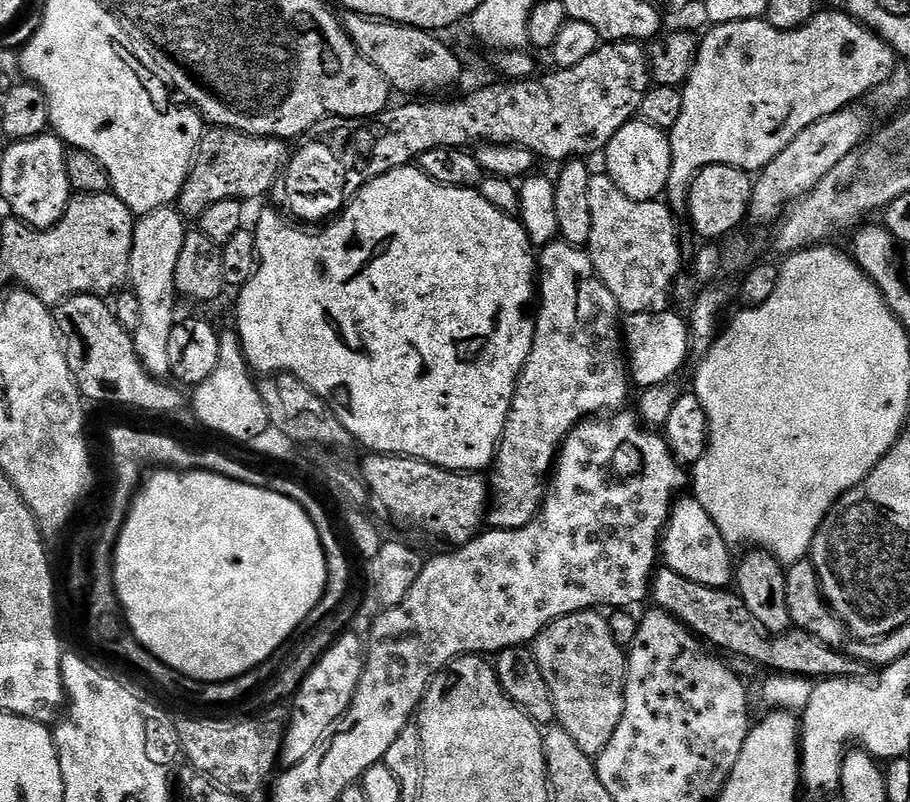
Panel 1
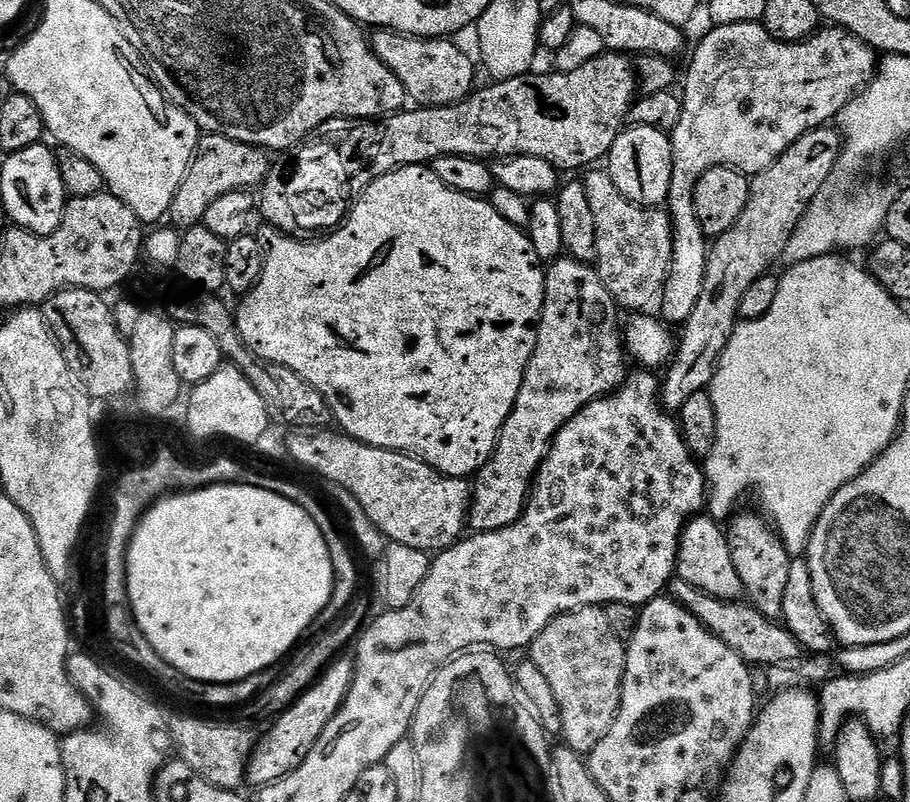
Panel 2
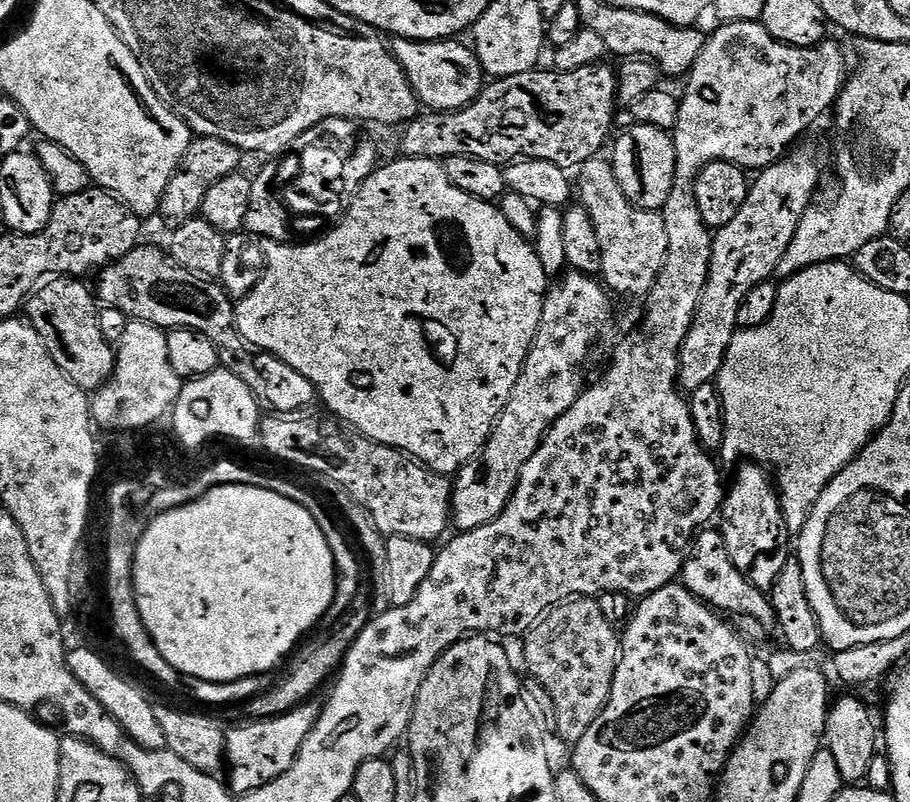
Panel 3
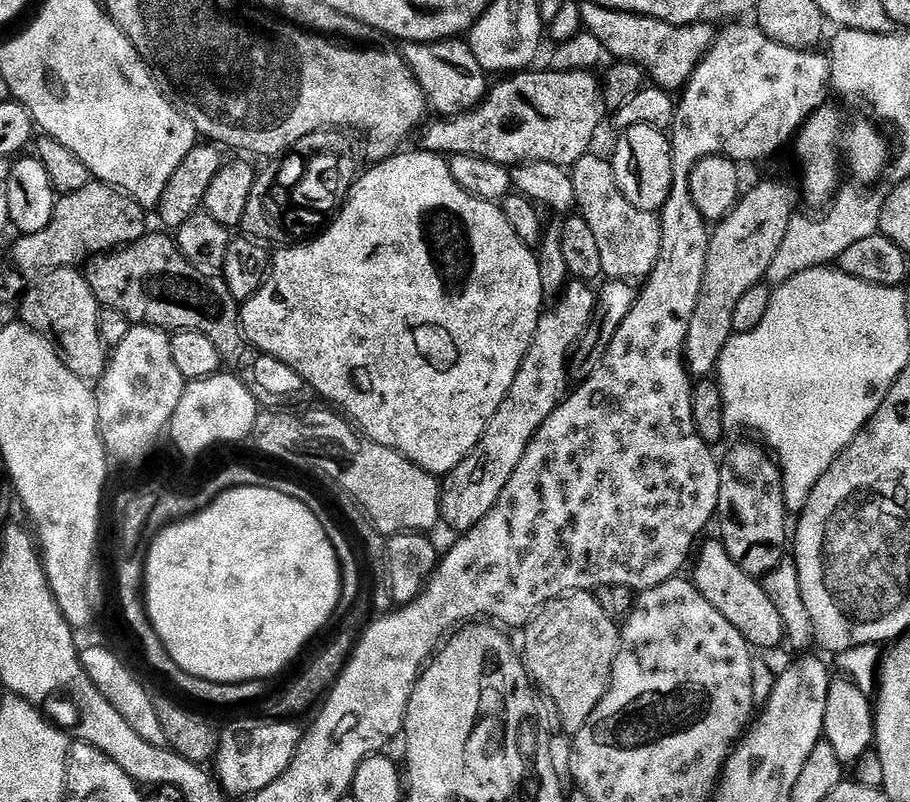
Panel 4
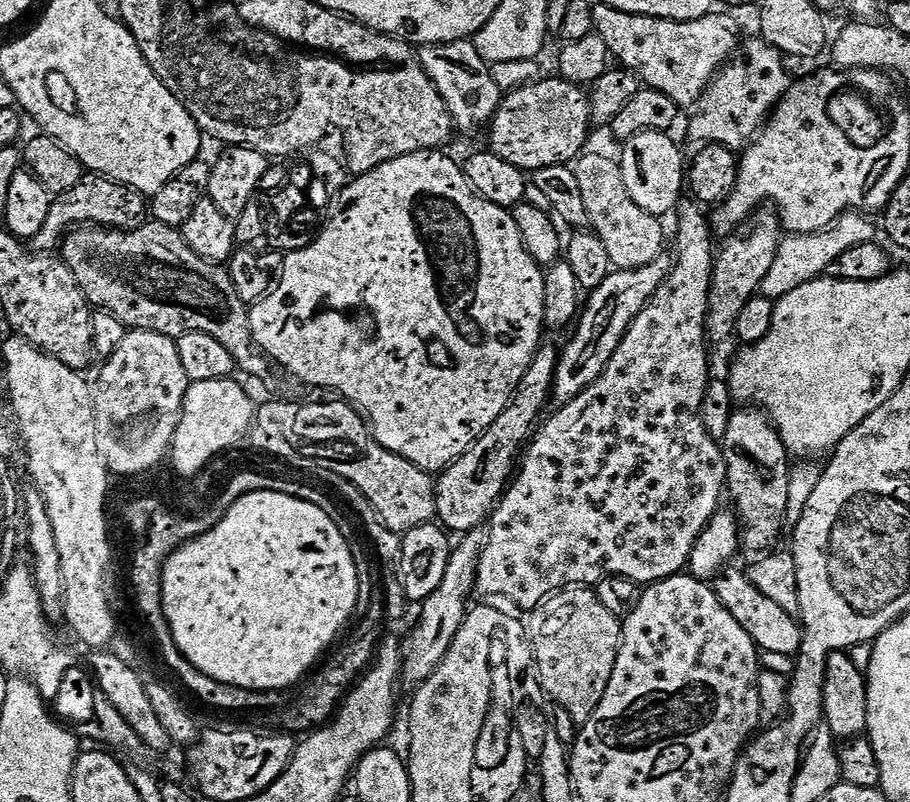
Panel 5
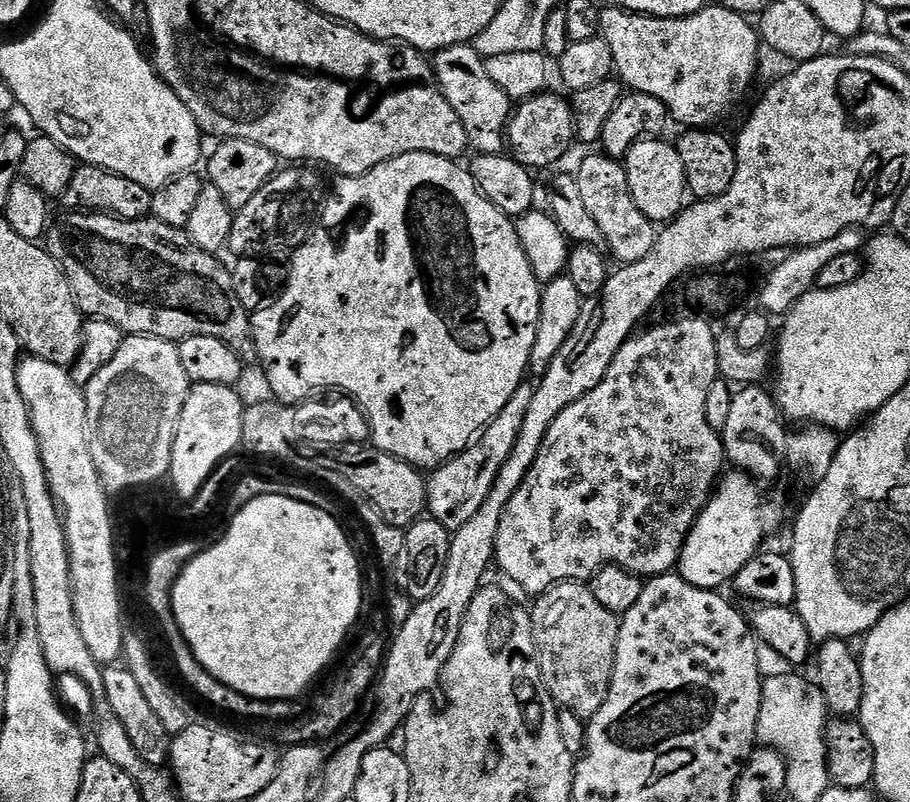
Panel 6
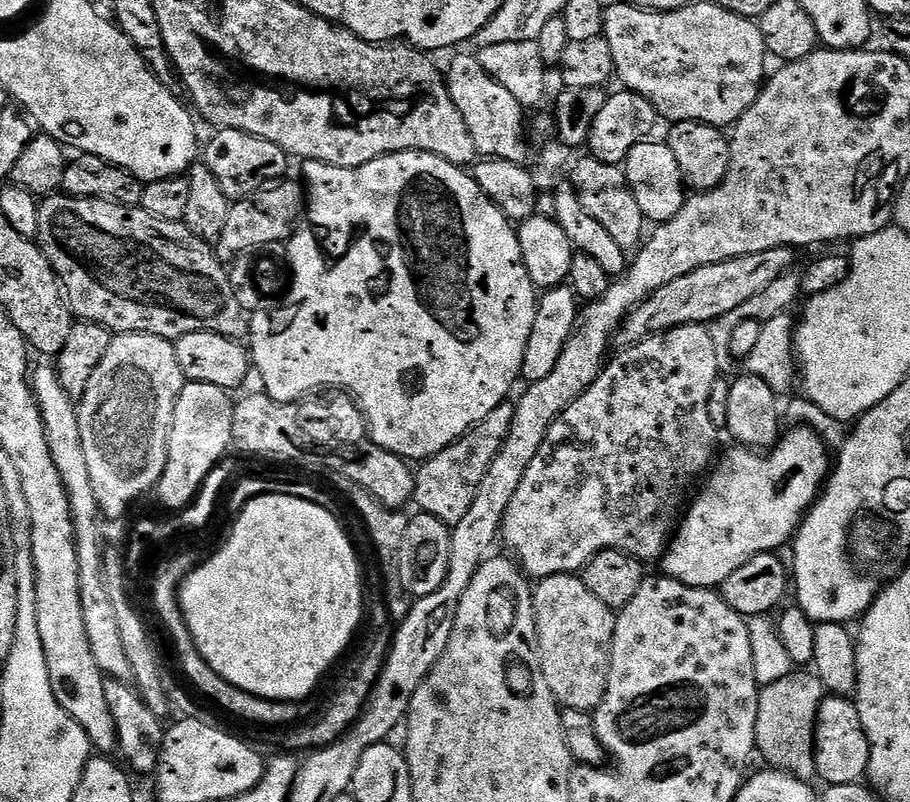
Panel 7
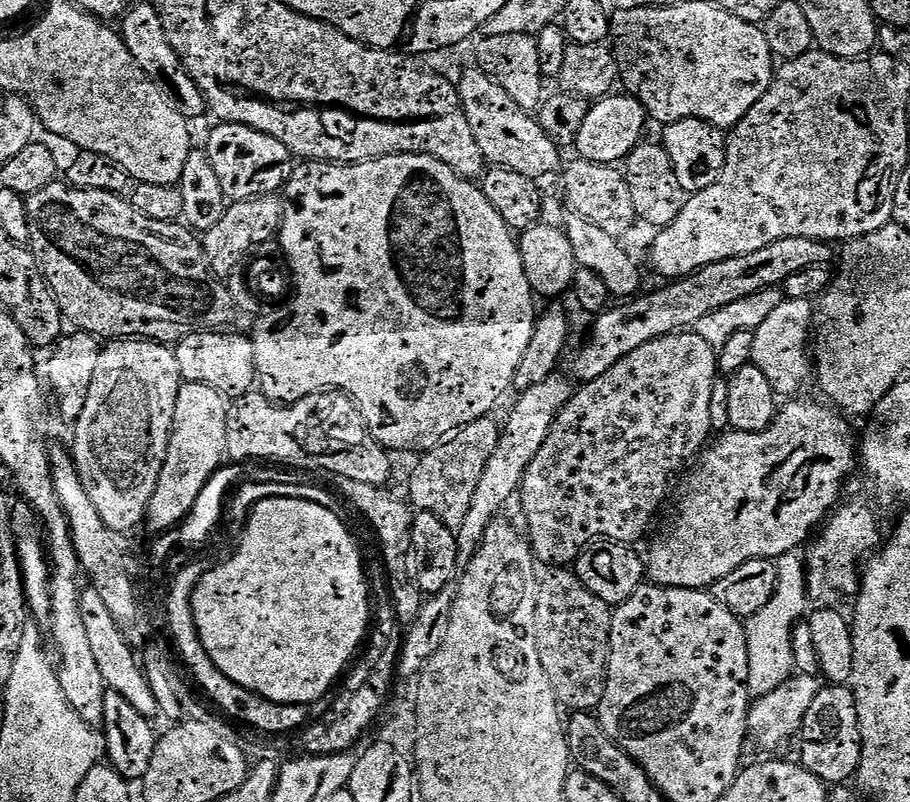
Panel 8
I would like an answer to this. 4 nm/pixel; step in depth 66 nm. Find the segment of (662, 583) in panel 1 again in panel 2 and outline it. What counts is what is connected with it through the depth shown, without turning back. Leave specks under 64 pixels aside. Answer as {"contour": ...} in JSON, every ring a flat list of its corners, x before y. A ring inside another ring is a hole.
{"contour":[[679,578,673,579,670,595,683,608,690,610,690,614,694,614,694,618,698,618,698,622,702,622,706,630,722,638,722,642,726,642,726,646,737,652,749,666,764,664,765,669,770,669,779,664,801,659,802,649,794,634,790,634,790,630,784,627,783,623,768,620,757,608,753,608,747,602,714,598,698,590,698,586,690,586,690,582]]}

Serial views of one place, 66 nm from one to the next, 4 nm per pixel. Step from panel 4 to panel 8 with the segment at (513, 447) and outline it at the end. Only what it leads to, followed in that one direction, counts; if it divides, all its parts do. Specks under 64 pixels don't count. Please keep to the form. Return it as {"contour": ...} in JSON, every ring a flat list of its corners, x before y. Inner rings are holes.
{"contour":[[492,418,470,422,459,432,448,437,437,448,431,448,419,457,416,469,408,480,408,496,411,507,416,512,434,514,447,528,459,529,460,523,470,511,470,502,478,482,482,482,482,470,490,462,490,454,498,446,501,425]]}

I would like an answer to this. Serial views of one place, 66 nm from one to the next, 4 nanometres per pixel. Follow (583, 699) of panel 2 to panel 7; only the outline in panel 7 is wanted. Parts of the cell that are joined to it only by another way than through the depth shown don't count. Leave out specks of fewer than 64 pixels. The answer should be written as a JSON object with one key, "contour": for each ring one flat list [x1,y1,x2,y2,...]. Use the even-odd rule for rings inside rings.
{"contour":[[576,574,539,581,532,594,532,605,536,615,535,649,546,686,550,686,557,704,564,708,595,713,608,689,617,613,590,594]]}

